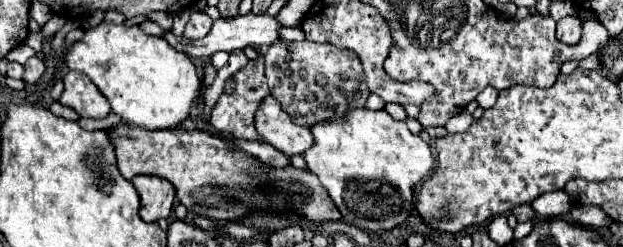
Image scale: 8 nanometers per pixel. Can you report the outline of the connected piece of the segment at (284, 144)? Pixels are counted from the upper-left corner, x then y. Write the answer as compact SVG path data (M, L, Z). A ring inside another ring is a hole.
M267 96L261 102L261 108L255 114L255 126L263 140L267 140L287 156L303 154L313 144L311 130L293 124L287 112L281 110L281 104L273 100L273 96Z

